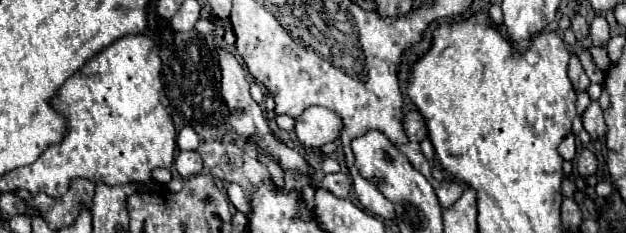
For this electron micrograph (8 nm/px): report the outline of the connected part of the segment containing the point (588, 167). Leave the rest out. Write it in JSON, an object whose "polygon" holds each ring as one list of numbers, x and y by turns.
{"polygon":[[583,149,581,155,577,157,577,171,579,171,579,175,589,177,589,175,595,173,595,169,597,169,597,159,595,159,595,155,593,155,589,149]]}

